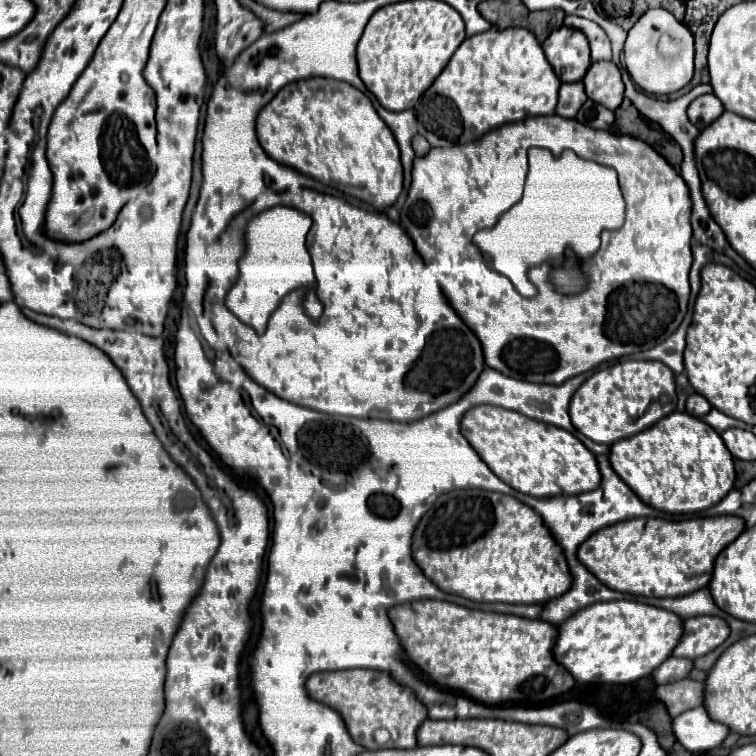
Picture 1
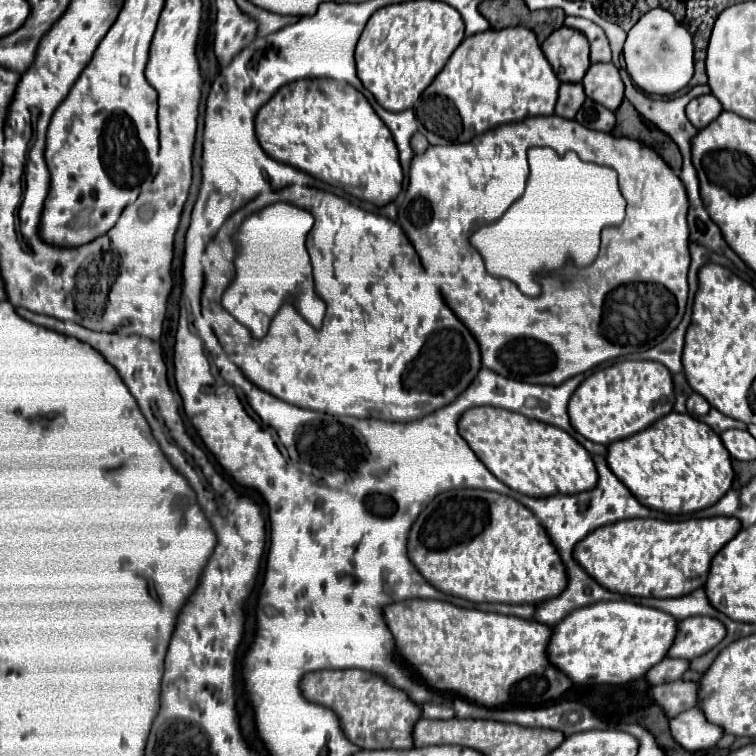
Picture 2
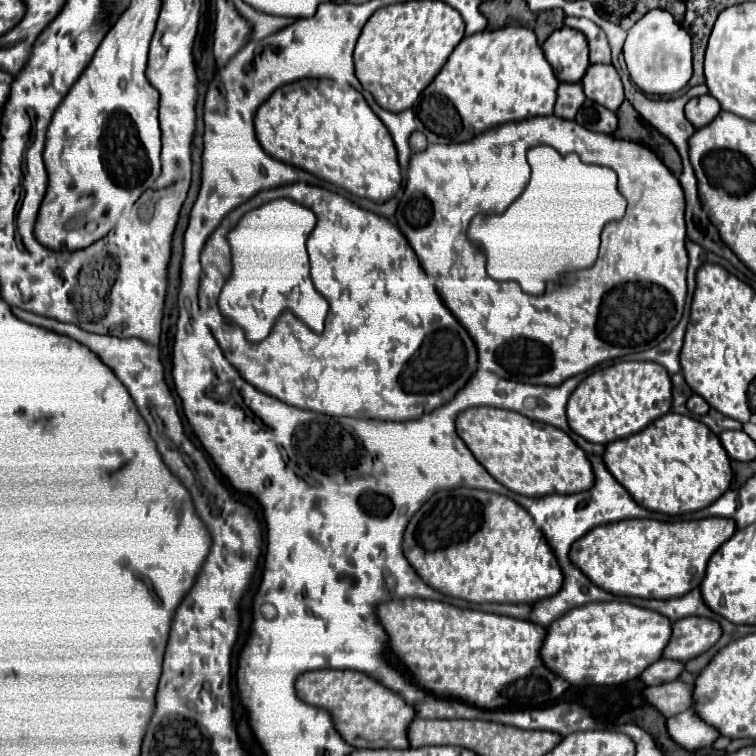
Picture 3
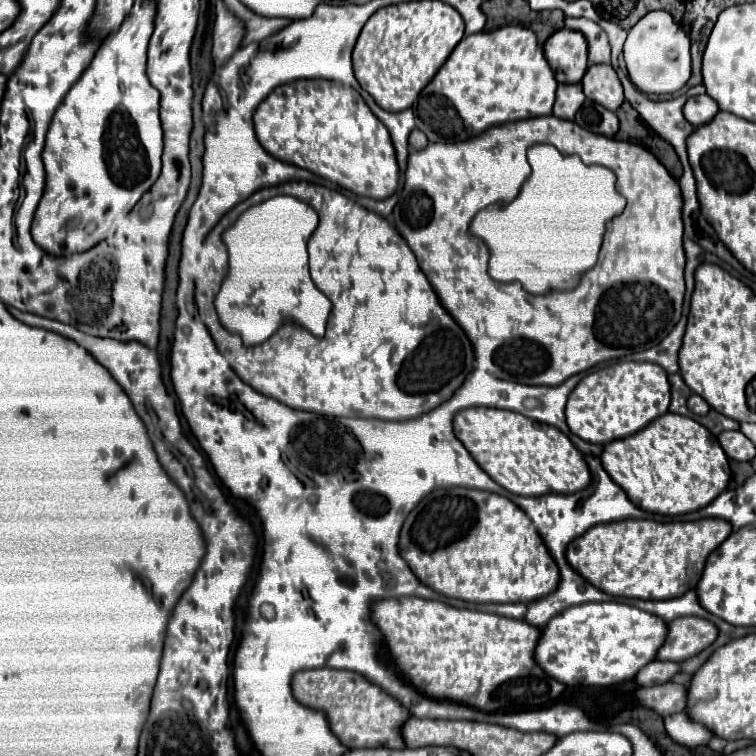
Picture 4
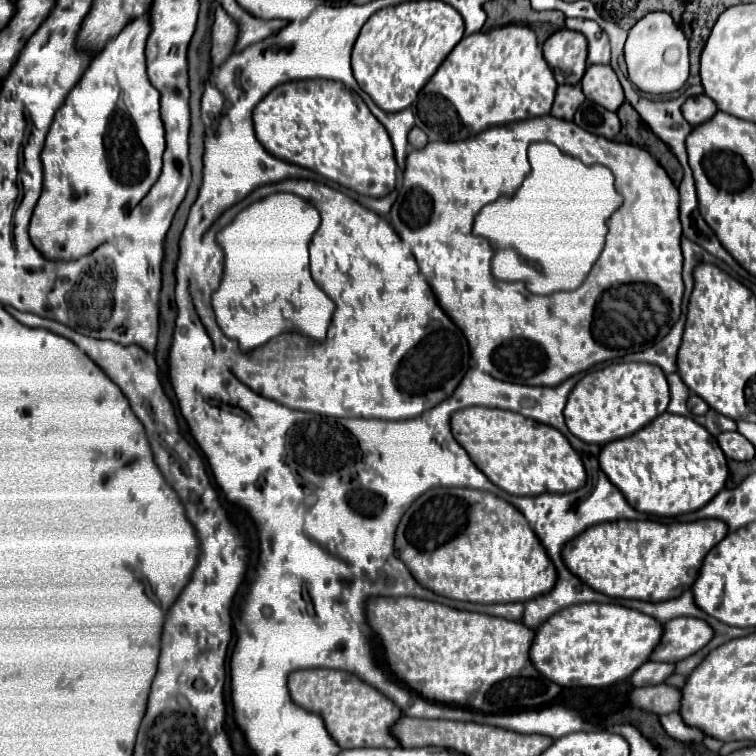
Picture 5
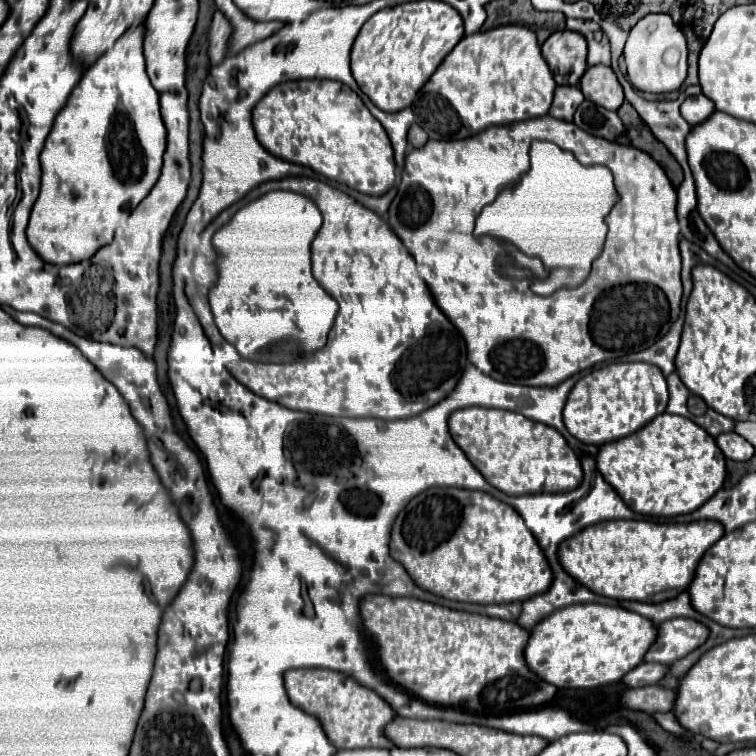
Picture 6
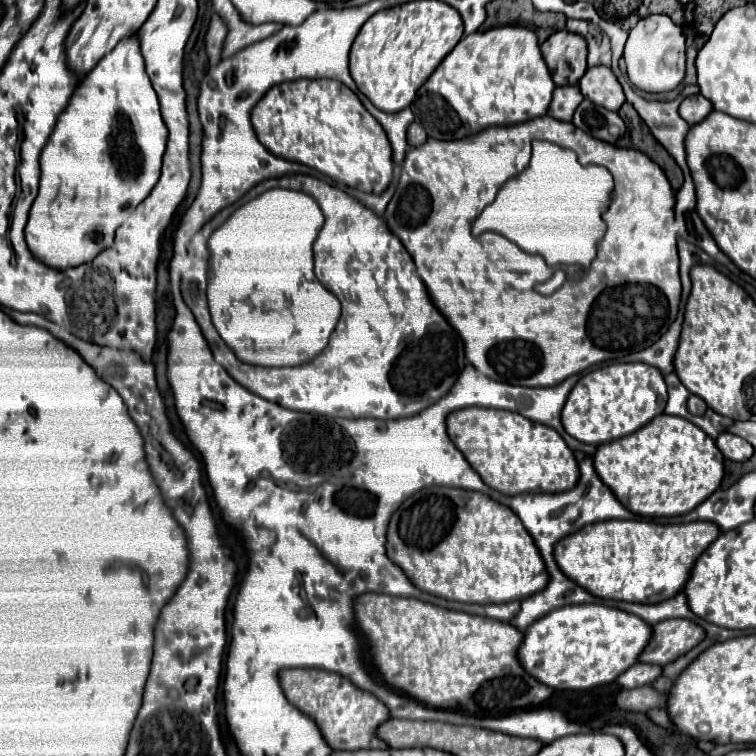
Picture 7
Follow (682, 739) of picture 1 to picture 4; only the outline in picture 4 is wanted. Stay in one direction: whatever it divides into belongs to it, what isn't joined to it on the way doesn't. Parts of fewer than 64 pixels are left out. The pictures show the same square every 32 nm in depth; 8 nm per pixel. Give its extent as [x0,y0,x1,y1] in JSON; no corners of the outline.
[664,712,712,746]

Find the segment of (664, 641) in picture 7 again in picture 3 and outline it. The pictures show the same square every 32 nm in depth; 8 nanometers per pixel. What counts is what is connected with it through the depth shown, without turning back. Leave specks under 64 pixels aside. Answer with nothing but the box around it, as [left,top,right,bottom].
[662,618,722,662]

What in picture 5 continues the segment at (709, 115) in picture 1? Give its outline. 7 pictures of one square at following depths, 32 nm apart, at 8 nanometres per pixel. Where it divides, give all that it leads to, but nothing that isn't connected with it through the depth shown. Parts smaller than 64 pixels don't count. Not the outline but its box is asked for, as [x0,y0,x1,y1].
[682,94,716,126]

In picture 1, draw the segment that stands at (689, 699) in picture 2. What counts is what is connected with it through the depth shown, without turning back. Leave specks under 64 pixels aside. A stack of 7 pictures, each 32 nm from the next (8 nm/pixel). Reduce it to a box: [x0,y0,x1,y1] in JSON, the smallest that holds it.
[656,680,704,716]

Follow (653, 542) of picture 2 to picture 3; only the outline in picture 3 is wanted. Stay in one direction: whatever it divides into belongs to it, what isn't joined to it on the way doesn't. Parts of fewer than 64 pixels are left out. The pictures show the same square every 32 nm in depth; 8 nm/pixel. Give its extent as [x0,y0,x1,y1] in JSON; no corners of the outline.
[570,518,736,598]

